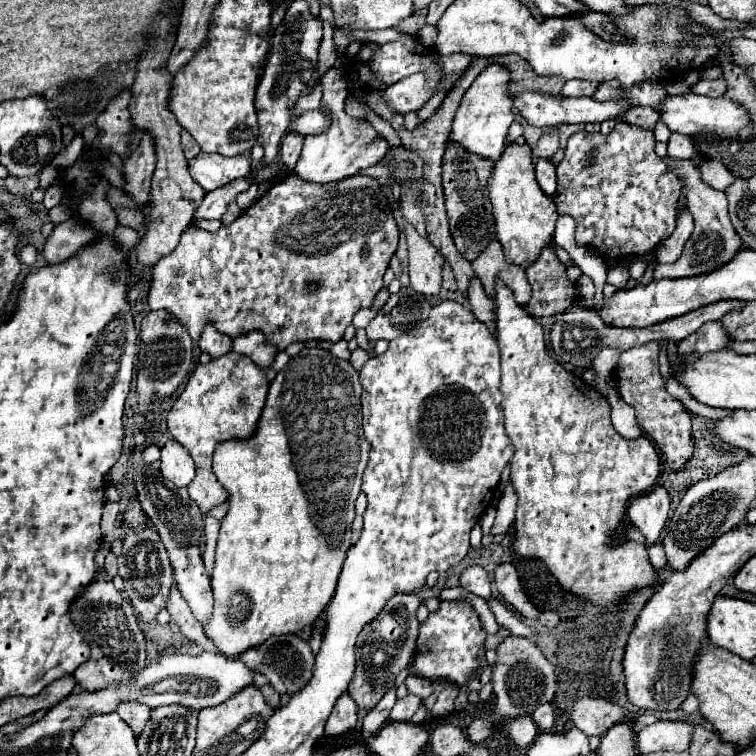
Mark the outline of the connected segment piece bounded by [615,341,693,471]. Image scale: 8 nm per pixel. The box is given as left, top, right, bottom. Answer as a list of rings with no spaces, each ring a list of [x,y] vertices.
[[[657,341],[623,351],[615,365],[615,377],[619,377],[619,391],[623,401],[627,401],[627,405],[635,409],[639,425],[643,427],[645,435],[653,439],[653,443],[657,445],[657,449],[665,459],[665,465],[675,471],[681,469],[693,453],[691,413],[685,409],[685,405],[679,399],[671,397],[665,391],[665,383],[659,375],[658,354]]]

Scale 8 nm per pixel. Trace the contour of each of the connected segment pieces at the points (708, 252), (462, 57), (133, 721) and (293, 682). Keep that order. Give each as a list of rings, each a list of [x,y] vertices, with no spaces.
[[[667,157],[665,163],[669,167],[673,167],[677,163],[675,173],[679,173],[679,179],[683,181],[683,193],[687,199],[687,209],[691,211],[693,219],[695,219],[695,231],[689,237],[689,241],[683,247],[683,255],[679,257],[677,263],[673,265],[663,265],[659,263],[655,277],[653,279],[677,279],[677,277],[695,277],[695,275],[703,275],[709,271],[715,271],[723,265],[727,265],[727,261],[731,261],[731,257],[735,257],[735,253],[739,253],[743,249],[743,241],[739,239],[739,235],[735,233],[729,215],[727,215],[727,197],[723,191],[715,191],[709,185],[705,185],[699,177],[697,167],[691,161],[677,161]]]
[[[453,53],[453,55],[447,55],[447,57],[441,57],[441,63],[443,63],[443,71],[445,75],[447,73],[463,73],[469,63],[471,63],[471,55],[467,53]]]
[[[131,701],[131,703],[121,703],[119,709],[117,709],[117,713],[119,713],[121,719],[133,729],[133,733],[139,735],[139,733],[143,731],[145,723],[149,721],[151,709],[147,709],[145,705],[137,705],[137,703]]]
[[[283,635],[283,637],[271,637],[261,647],[245,651],[239,659],[243,663],[247,663],[251,669],[263,673],[271,681],[275,691],[293,695],[295,691],[299,691],[307,683],[305,679],[309,679],[309,673],[313,671],[315,655],[311,653],[309,643],[303,641],[301,637],[297,637],[297,635]]]

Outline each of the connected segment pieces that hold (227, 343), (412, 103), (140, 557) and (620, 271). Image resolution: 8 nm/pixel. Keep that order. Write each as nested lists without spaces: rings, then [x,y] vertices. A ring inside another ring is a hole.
[[[207,325],[207,327],[203,329],[199,347],[201,347],[201,351],[209,353],[213,359],[229,353],[229,351],[231,351],[231,345],[233,345],[233,339],[227,337],[227,335],[221,335],[219,331],[215,331],[215,327]]]
[[[421,73],[405,77],[399,83],[389,85],[383,91],[383,99],[389,105],[389,109],[395,113],[401,113],[401,115],[421,109],[423,103],[427,103],[431,95],[433,95],[433,91],[427,91],[425,79]]]
[[[123,527],[123,531],[125,531],[125,543],[123,553],[117,561],[119,561],[119,575],[125,579],[125,595],[131,599],[135,611],[143,621],[153,621],[155,615],[165,607],[169,589],[173,585],[173,569],[155,529],[147,527],[145,531],[135,533],[133,529]]]
[[[619,265],[609,270],[606,277],[606,283],[614,285],[617,289],[625,288],[629,280],[630,274],[628,269]]]

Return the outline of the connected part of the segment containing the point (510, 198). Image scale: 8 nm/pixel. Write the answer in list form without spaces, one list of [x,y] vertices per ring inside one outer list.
[[[507,145],[505,153],[493,167],[493,175],[489,179],[491,203],[497,227],[497,239],[503,245],[505,261],[513,265],[521,265],[527,269],[537,261],[543,247],[551,245],[555,223],[557,223],[557,207],[551,197],[547,197],[535,179],[535,165],[531,157],[529,145]]]

